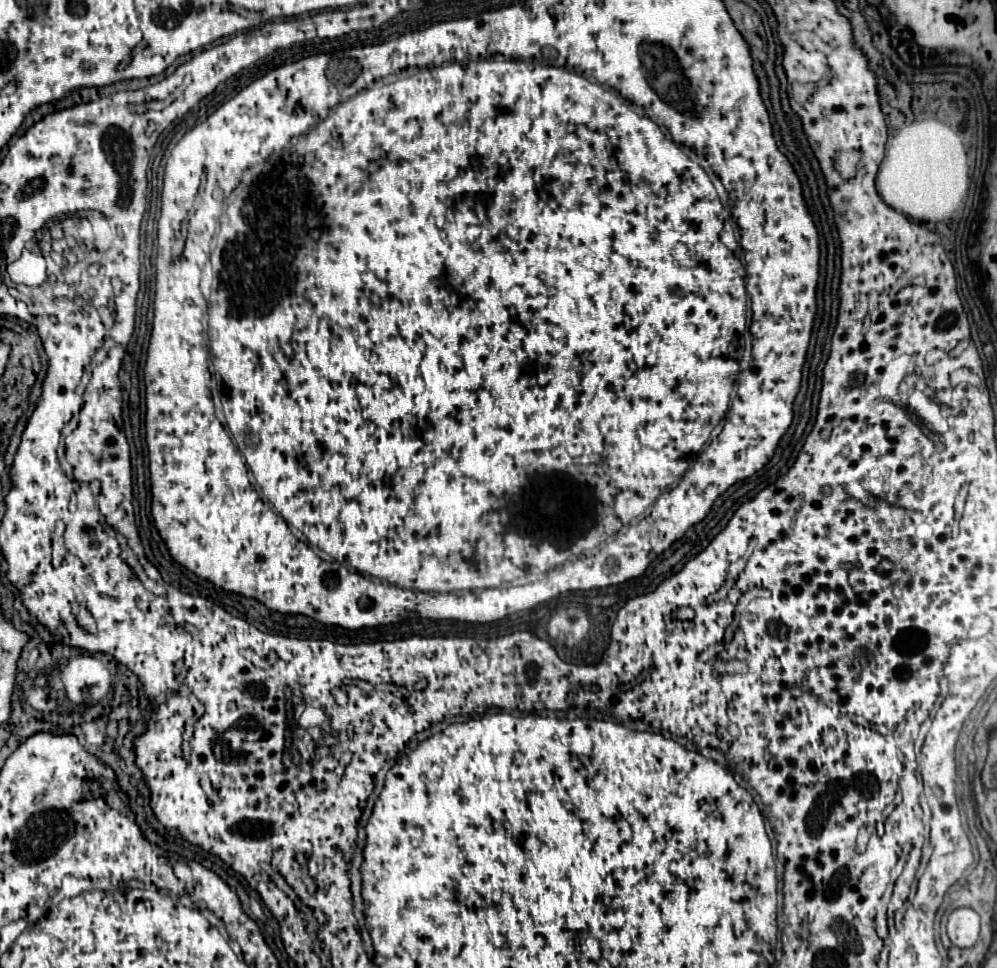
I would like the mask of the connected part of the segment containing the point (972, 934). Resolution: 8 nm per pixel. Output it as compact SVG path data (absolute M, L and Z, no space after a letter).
M958 908L948 916L948 936L954 946L970 948L980 934L980 916L972 908Z

